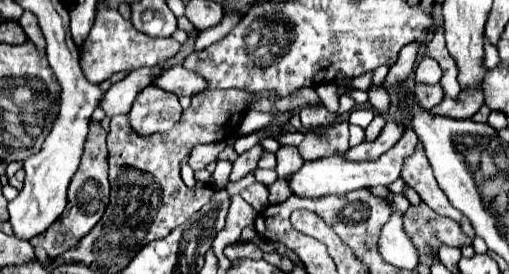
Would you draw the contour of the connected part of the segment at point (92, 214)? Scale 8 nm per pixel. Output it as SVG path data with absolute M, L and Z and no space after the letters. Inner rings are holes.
M90 120L90 132L84 146L84 158L80 160L80 166L76 174L72 176L70 188L68 188L68 204L64 214L40 236L34 238L34 246L42 246L50 258L58 258L72 246L80 244L80 238L96 226L96 222L102 218L110 196L110 184L108 184L108 150L106 150L106 130L100 122Z

